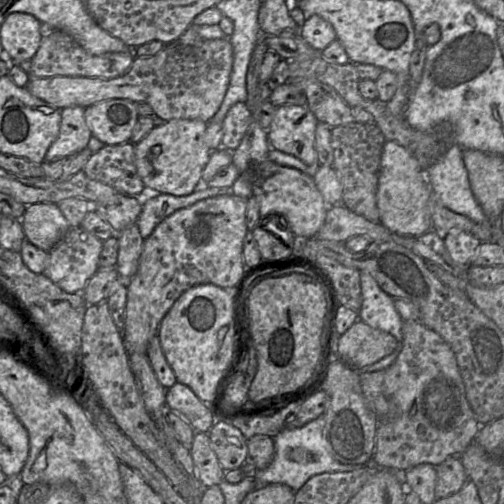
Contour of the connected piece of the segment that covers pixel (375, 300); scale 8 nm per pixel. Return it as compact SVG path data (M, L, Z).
M365 270L360 271L362 306L359 319L369 326L388 332L397 340L393 353L380 361L358 371L375 372L385 370L394 363L403 348L403 320L394 305L394 298L387 294Z

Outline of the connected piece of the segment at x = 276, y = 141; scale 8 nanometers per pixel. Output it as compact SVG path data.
M306 106L277 107L267 130L270 148L295 156L309 167L318 167L320 164L315 150L318 123Z

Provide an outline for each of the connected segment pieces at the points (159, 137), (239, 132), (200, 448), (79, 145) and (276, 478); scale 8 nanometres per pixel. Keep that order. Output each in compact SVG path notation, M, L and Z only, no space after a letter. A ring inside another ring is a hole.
M176 119L154 127L135 144L135 164L148 193L186 196L202 183L202 171L209 160L210 150L204 142L207 123L201 120Z
M244 102L235 103L226 113L223 121L221 146L233 152L240 144L251 122L250 111Z
M195 432L190 453L195 468L195 478L201 486L209 488L219 485L224 478L225 471L211 447L208 433Z
M80 106L61 110L59 135L49 147L45 161L57 161L87 148L92 133L86 123L85 110Z
M318 418L302 427L283 429L274 439L275 455L271 464L264 470L257 470L255 481L257 488L267 484L280 483L298 491L311 477L321 473L350 472L363 465L349 465L338 462L327 450L324 437L325 418Z

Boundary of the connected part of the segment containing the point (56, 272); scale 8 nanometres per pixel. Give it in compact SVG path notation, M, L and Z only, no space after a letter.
M81 226L70 227L61 240L48 252L43 274L67 293L81 293L88 280L98 271L103 241Z

